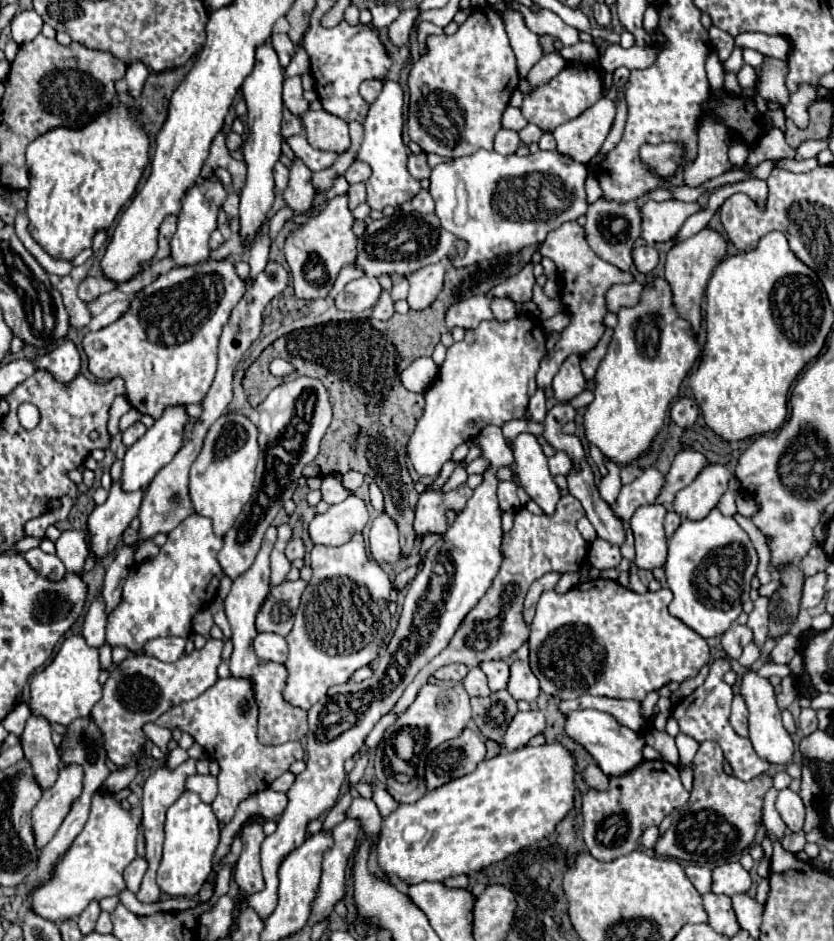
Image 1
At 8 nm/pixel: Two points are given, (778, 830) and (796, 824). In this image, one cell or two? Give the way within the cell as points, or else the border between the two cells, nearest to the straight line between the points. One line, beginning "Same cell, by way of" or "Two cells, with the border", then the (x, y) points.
Two cells, with the border (779, 791), (775, 807), (777, 807), (781, 819), (787, 825), (788, 831)

